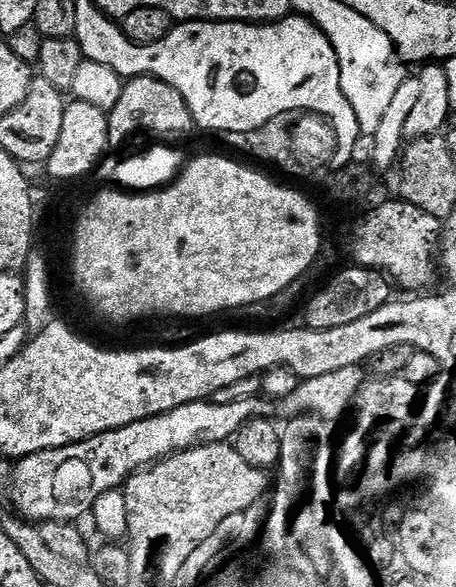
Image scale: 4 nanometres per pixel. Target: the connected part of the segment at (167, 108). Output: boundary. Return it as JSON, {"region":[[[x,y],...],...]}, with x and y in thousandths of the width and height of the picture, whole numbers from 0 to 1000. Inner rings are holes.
{"region":[[[292,131],[274,136],[265,167],[235,198],[237,245],[246,250],[268,245],[296,223],[298,213],[342,233],[395,233],[425,220],[421,191],[408,169],[399,169],[399,162],[382,148],[373,148],[373,141],[344,131]]]}

